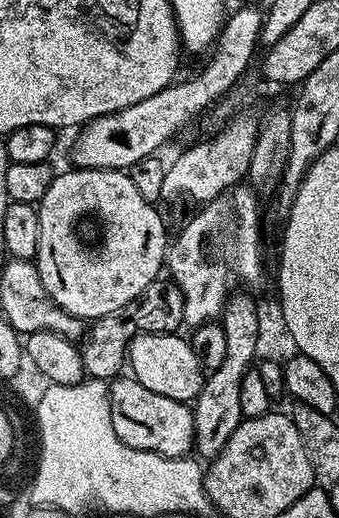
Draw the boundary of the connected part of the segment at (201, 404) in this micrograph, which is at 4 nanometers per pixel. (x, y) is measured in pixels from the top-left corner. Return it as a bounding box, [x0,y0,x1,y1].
[192,292,259,460]

